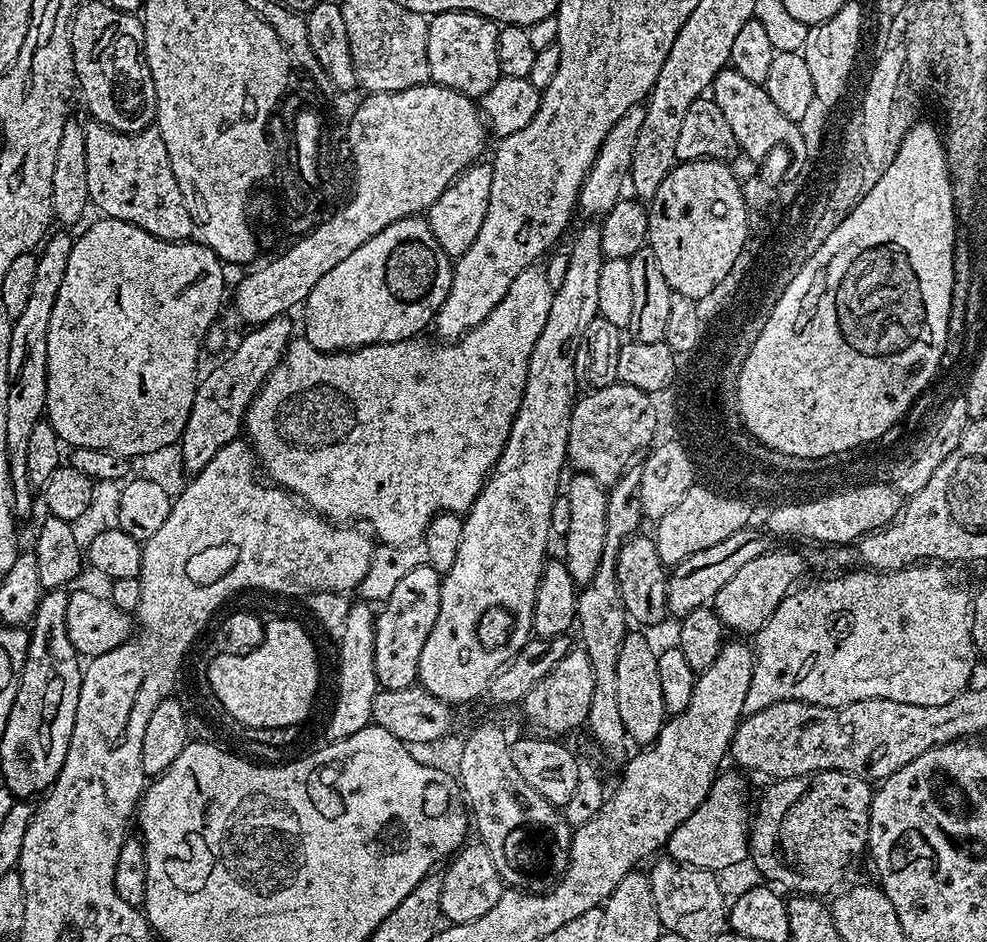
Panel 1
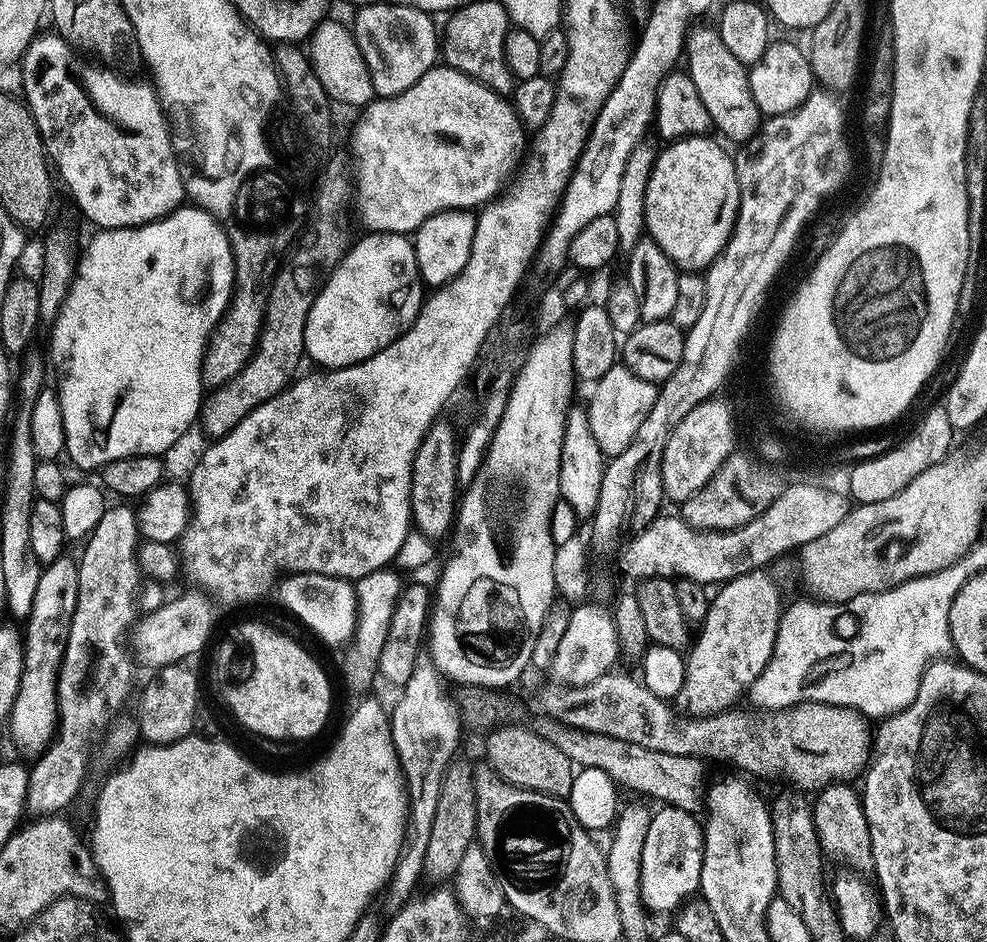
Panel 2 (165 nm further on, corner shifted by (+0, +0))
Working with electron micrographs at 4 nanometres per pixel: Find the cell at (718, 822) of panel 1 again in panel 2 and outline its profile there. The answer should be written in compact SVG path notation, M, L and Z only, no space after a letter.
M657 811L646 830L640 870L645 881L653 880L654 883L664 887L660 908L664 912L671 913L677 905L687 901L700 887L700 871L704 861L704 834L701 821L699 819L696 821L697 817L693 813L666 811L670 812Z

